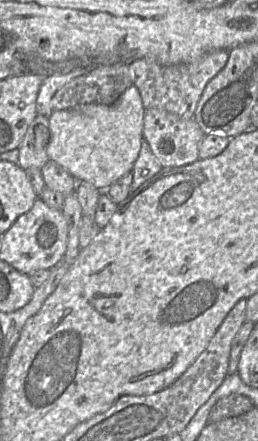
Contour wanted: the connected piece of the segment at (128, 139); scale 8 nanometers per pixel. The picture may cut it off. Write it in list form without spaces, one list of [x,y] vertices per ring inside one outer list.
[[[133,84],[109,106],[92,103],[68,110],[53,110],[48,118],[47,156],[78,182],[88,182],[104,191],[132,170],[140,151],[144,114],[140,93]]]

